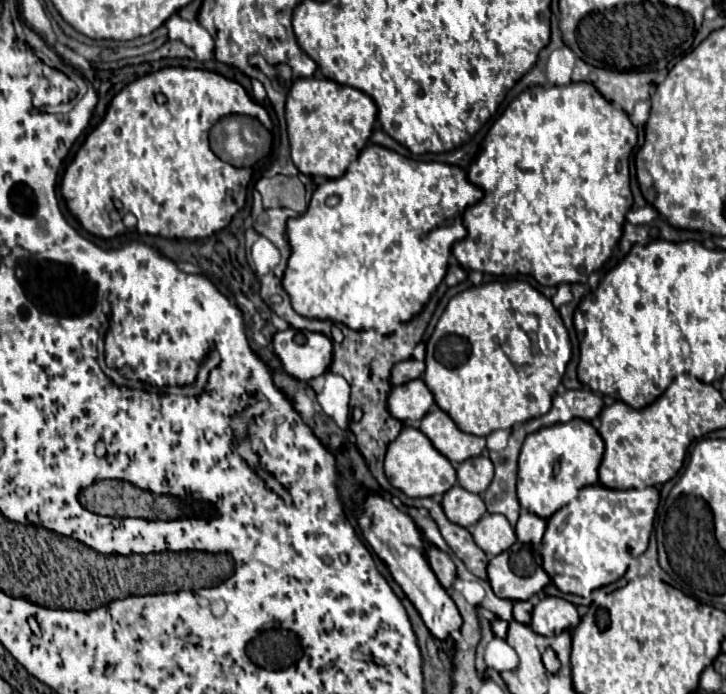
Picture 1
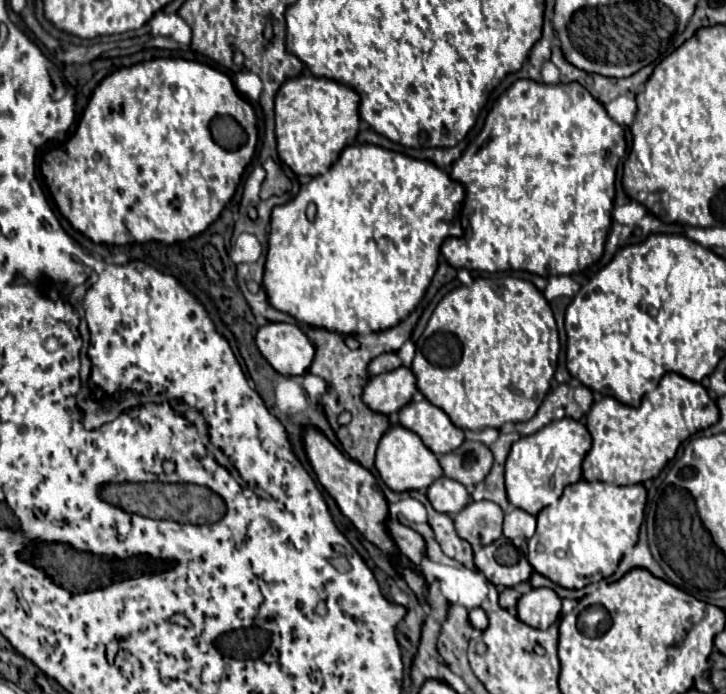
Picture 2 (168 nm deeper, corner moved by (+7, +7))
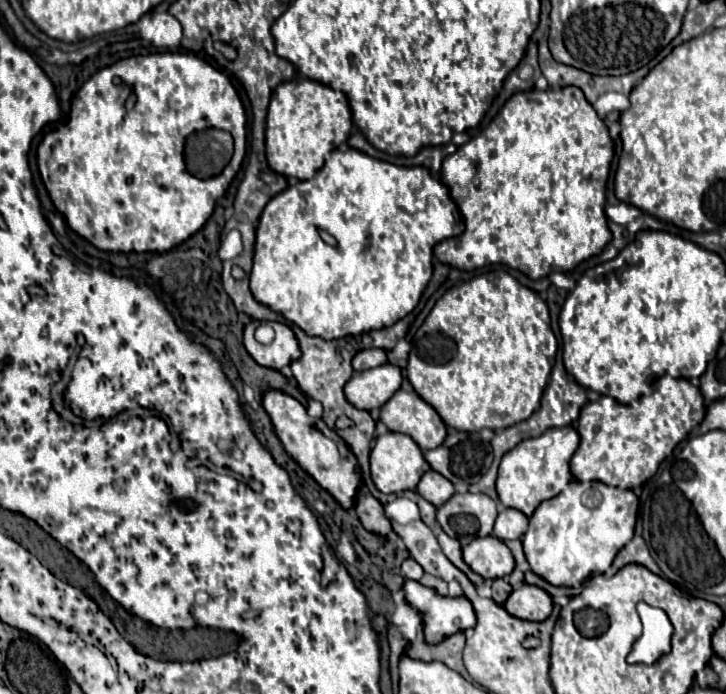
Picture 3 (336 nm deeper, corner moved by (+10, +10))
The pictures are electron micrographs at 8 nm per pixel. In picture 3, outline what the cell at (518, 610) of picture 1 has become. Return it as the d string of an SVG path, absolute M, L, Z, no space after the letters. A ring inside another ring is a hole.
M494 579L492 581L492 599L496 603L504 603L510 593L512 593L512 587L510 587L508 581L504 581L504 579Z

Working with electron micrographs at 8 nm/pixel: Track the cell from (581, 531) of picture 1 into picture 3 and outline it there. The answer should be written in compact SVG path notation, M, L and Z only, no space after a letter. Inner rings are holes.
M570 481L560 495L542 501L530 517L530 527L522 537L526 561L550 585L580 587L586 577L608 571L616 553L634 535L636 513L638 497L632 491L616 489L600 481L584 489L580 481Z

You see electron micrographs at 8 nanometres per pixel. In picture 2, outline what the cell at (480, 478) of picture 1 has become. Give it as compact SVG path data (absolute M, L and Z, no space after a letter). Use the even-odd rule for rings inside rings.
M465 440L457 450L443 454L439 462L447 478L457 480L463 486L471 488L489 474L493 464L493 454L485 444Z

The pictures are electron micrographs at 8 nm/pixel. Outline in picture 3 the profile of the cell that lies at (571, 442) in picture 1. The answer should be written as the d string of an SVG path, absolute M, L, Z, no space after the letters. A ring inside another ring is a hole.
M552 427L546 433L542 433L540 437L524 439L522 443L518 443L512 451L508 451L502 457L502 463L498 469L498 479L496 479L498 501L504 507L518 509L526 517L530 517L542 501L560 495L568 487L568 483L572 479L568 463L570 463L570 457L574 455L574 451L578 449L578 443L580 443L580 437L578 437L576 429L572 429L572 427Z

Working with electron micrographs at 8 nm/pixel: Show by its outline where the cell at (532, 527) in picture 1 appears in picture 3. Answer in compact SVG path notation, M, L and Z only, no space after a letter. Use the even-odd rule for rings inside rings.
M504 509L498 513L494 523L494 535L502 541L520 539L528 529L528 519L518 509Z

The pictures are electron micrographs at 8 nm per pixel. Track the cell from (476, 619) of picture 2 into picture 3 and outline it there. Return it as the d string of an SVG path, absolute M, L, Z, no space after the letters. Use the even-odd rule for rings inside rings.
M406 579L402 589L404 589L406 603L410 607L414 607L420 613L420 617L422 617L424 641L428 645L438 645L440 641L444 641L444 637L450 637L456 631L466 631L466 629L476 625L476 615L474 615L472 603L466 597L454 597L454 599L452 597L444 597L436 589L424 587L424 585L420 585L418 581L412 581L412 579Z

